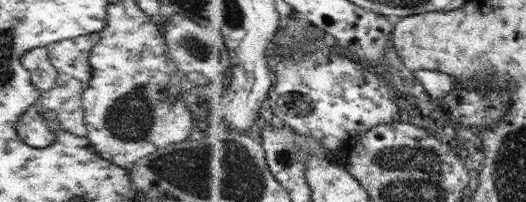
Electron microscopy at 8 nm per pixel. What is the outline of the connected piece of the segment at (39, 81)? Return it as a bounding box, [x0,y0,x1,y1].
[20,46,58,91]

